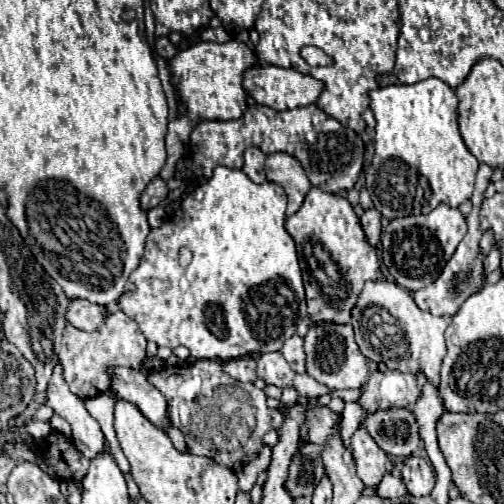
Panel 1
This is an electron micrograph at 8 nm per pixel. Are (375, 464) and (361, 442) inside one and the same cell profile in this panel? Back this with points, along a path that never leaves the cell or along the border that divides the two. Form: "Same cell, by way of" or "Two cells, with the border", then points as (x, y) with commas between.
Same cell, by way of (362, 456)

